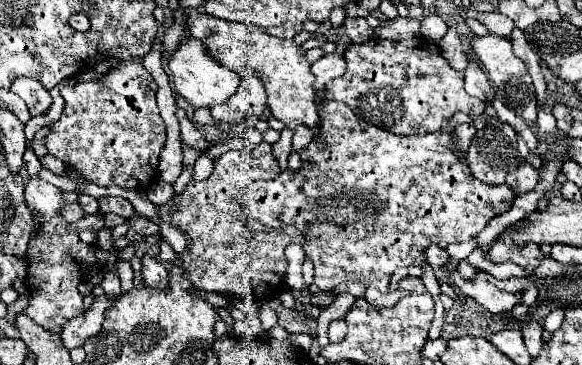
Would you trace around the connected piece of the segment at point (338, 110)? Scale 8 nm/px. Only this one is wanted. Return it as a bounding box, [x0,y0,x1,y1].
[240,100,516,290]

